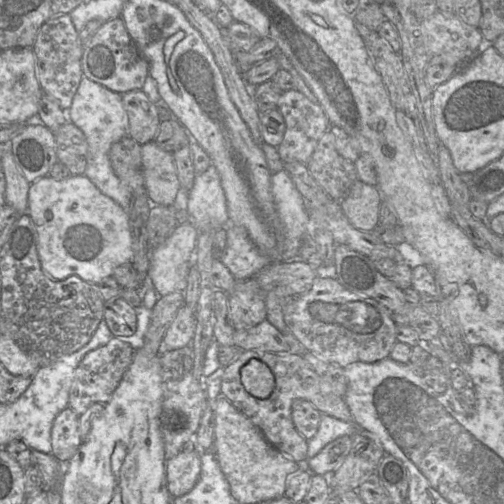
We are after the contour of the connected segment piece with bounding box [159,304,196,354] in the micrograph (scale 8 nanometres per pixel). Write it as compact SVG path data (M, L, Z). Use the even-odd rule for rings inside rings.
M183 304L163 336L159 353L189 346L192 343L195 329L195 312Z

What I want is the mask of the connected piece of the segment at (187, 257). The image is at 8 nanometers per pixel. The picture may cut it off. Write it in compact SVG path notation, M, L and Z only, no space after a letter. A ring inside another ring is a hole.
M191 221L177 224L170 236L151 250L147 275L161 296L185 291L199 234Z

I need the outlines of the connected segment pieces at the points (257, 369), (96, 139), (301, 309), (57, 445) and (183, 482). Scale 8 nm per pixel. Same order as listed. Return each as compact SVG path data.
M251 359L244 365L241 381L246 391L259 399L268 398L275 389L274 373L258 359Z
M83 76L66 114L68 120L82 130L88 143L87 165L83 174L104 195L113 199L128 212L132 192L115 174L109 159L112 144L129 134L129 119L122 102L122 95Z
M318 275L310 290L283 304L288 332L319 359L345 368L362 361L374 363L389 357L396 339L397 324L388 309L376 300L345 288L333 276Z
M66 407L53 421L51 428L51 454L60 463L67 463L81 445L79 416Z
M180 451L166 461L167 489L172 498L188 493L201 472L201 455L197 451Z

